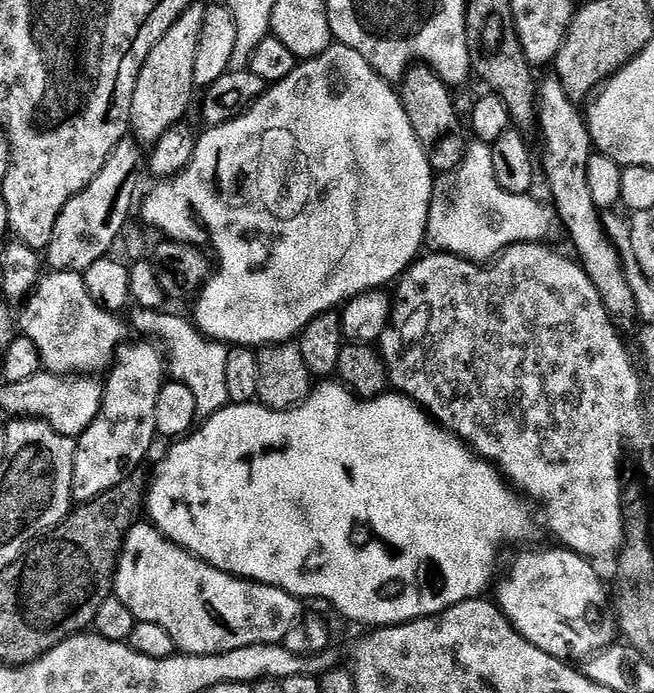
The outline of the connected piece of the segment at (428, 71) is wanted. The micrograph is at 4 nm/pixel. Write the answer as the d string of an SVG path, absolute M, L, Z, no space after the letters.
M423 62L413 63L398 84L398 95L406 110L406 118L410 118L410 126L414 126L414 134L418 134L418 142L422 142L422 150L426 150L426 158L436 174L454 171L470 143L469 137L464 137L466 124L460 121L452 92L449 84Z

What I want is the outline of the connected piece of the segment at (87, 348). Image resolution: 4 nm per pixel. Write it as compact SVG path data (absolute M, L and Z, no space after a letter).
M55 270L49 273L49 276L48 273L41 275L40 283L27 297L24 313L18 316L19 331L38 346L40 363L47 371L86 374L96 370L92 368L107 369L125 339L121 317L106 311L90 298L90 290L86 290L81 273Z

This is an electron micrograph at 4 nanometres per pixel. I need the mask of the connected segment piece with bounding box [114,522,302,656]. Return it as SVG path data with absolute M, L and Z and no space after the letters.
M148 522L133 524L124 537L124 550L116 565L114 595L126 602L126 606L130 606L137 621L154 622L162 626L162 630L174 638L177 649L190 656L222 654L230 650L242 650L242 646L278 644L284 641L288 631L302 619L301 601L297 597L289 596L281 588L257 584L254 580L232 576L229 572L210 566L205 560L191 556L184 548L170 542Z

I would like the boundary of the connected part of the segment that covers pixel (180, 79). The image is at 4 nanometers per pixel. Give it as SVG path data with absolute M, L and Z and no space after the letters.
M189 3L188 9L182 13L158 38L154 50L146 57L146 62L138 74L138 86L134 86L134 102L132 103L131 131L141 145L152 146L166 132L183 121L188 112L188 103L192 100L192 92L197 91L194 82L194 58L198 58L198 42L202 38L205 5Z

